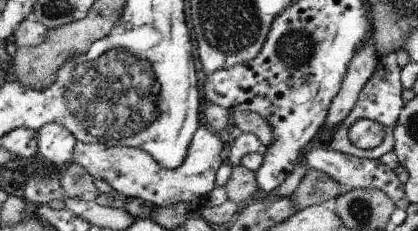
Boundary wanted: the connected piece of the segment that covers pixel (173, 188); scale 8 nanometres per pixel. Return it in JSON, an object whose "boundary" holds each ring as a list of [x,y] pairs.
{"boundary":[[[200,127],[191,141],[187,159],[179,167],[167,170],[155,163],[155,159],[143,149],[118,144],[106,145],[102,142],[76,142],[73,151],[73,161],[79,163],[96,180],[104,180],[119,194],[140,198],[156,207],[173,206],[184,202],[192,207],[204,203],[206,196],[214,187],[214,175],[222,165],[222,141],[212,135],[206,127]]]}

